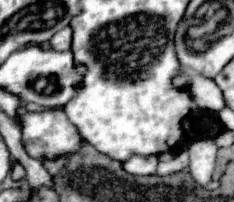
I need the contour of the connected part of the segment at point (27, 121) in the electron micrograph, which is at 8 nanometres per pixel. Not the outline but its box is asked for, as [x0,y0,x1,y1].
[16,106,84,160]

